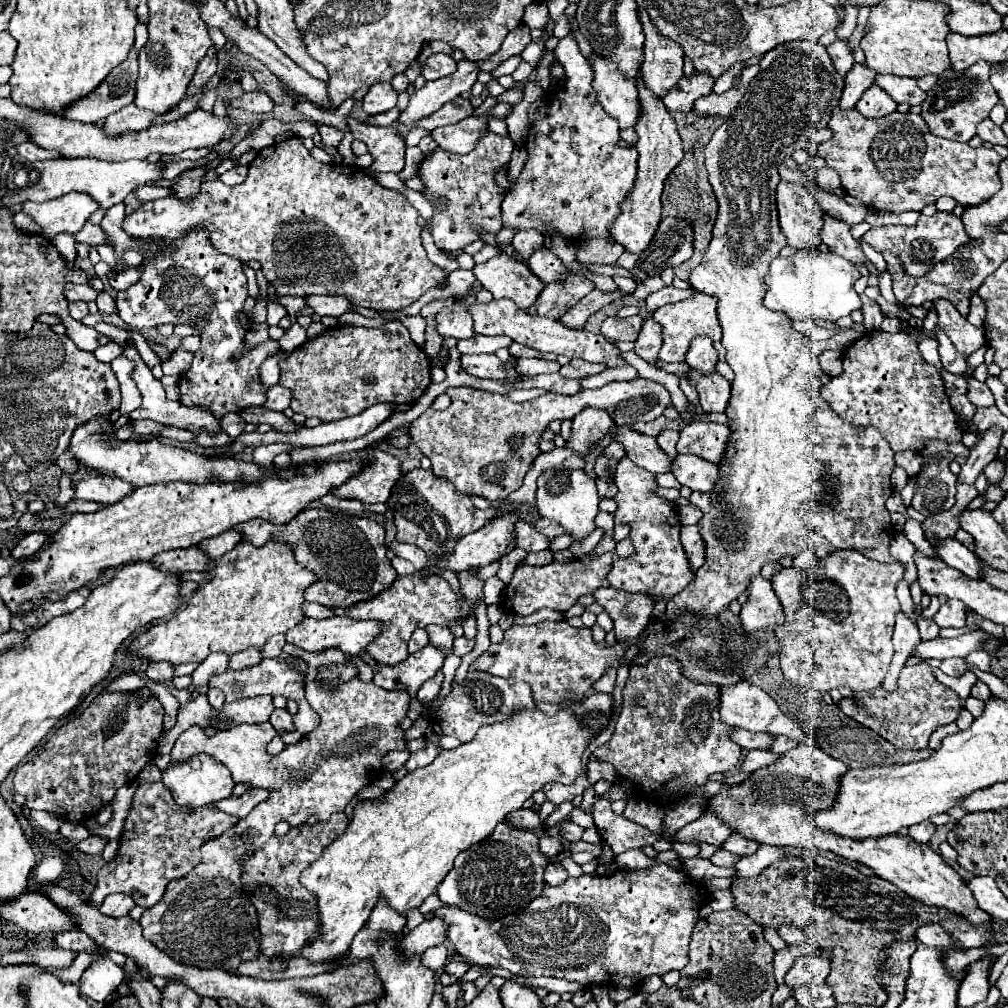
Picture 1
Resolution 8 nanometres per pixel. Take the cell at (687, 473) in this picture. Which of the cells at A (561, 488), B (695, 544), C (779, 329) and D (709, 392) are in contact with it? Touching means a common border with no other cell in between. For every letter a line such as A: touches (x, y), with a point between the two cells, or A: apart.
A: apart
B: apart
C: touches (714, 485)
D: apart

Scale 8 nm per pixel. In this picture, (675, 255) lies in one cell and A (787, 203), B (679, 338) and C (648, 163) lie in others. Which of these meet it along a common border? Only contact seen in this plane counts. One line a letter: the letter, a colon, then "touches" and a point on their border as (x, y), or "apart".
A: apart
B: apart
C: touches (652, 235)

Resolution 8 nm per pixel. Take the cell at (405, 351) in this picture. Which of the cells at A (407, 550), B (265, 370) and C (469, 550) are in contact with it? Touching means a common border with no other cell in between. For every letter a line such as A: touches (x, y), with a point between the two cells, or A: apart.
A: apart
B: touches (278, 367)
C: apart

